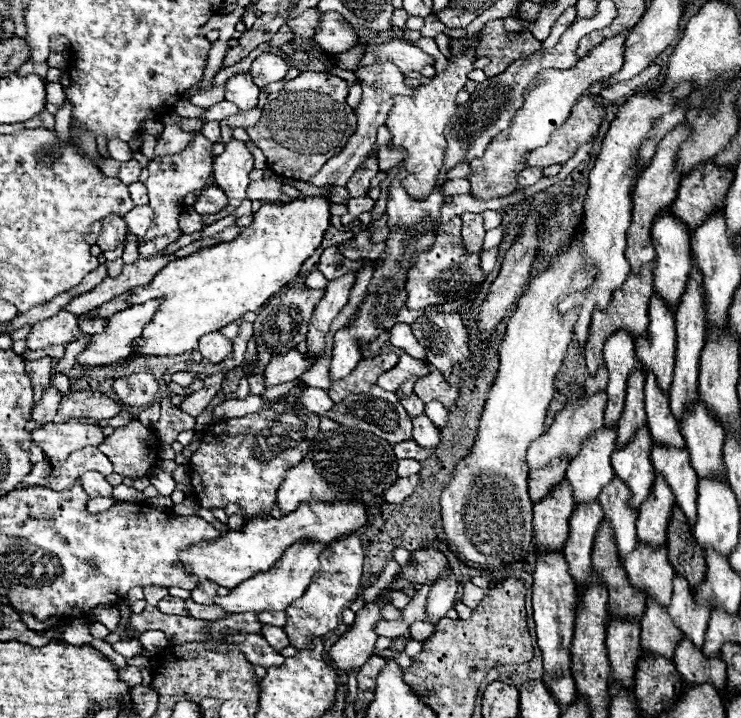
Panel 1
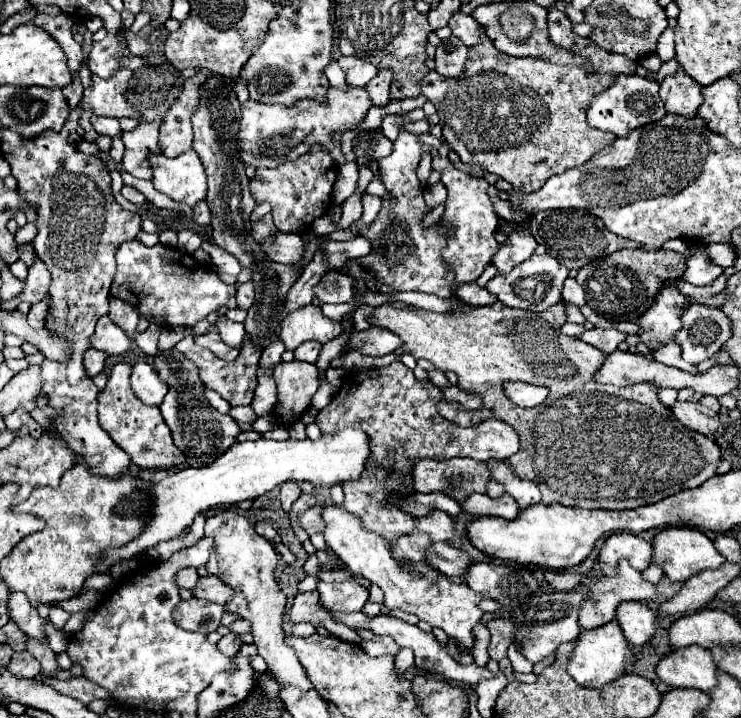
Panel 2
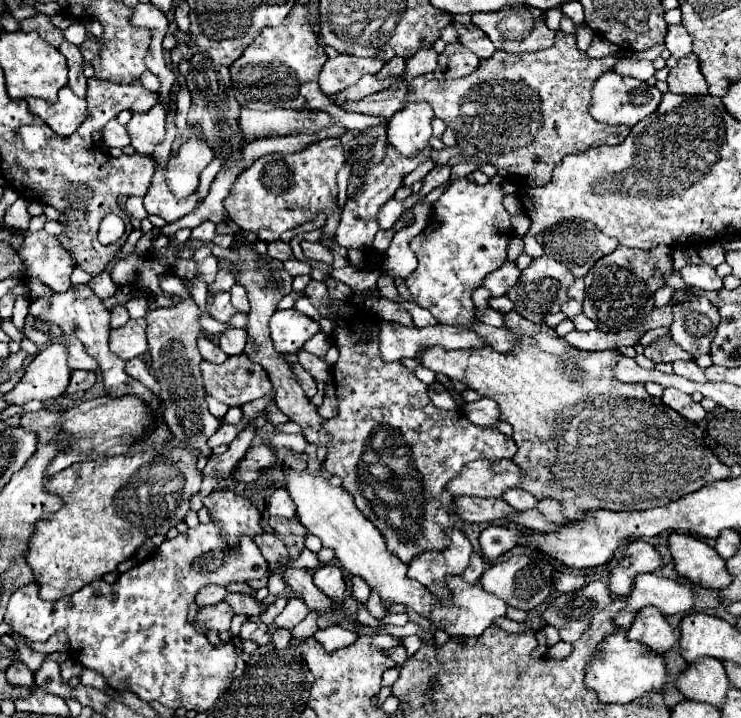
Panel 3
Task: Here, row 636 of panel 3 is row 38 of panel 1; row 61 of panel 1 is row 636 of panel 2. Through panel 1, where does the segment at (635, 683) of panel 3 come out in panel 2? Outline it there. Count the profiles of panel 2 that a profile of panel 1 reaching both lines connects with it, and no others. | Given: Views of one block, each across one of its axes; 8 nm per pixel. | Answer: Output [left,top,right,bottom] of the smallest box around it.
[568,620,634,688]

